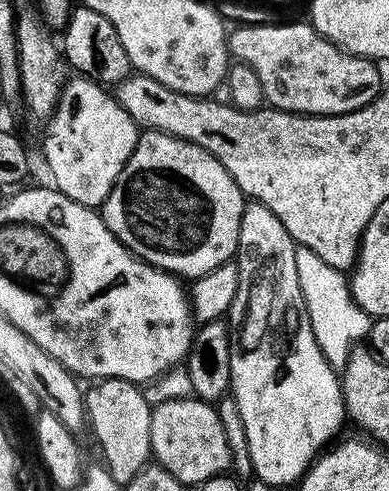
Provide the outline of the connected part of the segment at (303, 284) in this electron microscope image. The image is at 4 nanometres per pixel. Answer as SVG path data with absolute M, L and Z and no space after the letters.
M298 246L295 252L295 269L299 272L299 288L303 288L303 300L307 308L307 316L311 320L311 332L315 332L315 340L323 352L323 356L335 368L344 367L349 358L349 352L362 340L368 339L371 319L363 308L353 299L353 293L349 290L349 281L340 270L331 268L327 260L319 260L315 252L311 252L305 246Z

